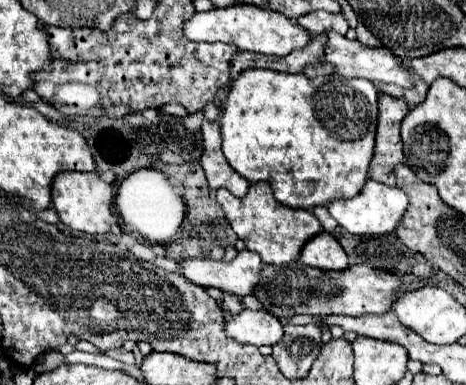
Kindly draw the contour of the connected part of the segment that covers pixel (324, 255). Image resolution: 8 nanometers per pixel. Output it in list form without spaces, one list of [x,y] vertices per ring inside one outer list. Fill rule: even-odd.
[[[326,231],[312,237],[304,245],[304,249],[300,253],[300,261],[304,265],[312,265],[312,267],[318,267],[318,269],[324,269],[324,271],[336,271],[336,269],[348,267],[348,257],[346,257],[344,249]]]

